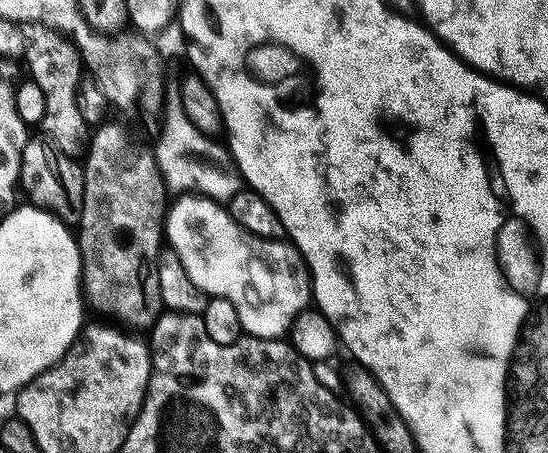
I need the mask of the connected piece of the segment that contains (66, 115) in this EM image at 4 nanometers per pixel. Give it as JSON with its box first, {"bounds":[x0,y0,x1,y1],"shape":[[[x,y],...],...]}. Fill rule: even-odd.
{"bounds":[22,25,88,159],"shape":[[[22,25],[26,51],[24,62],[30,68],[29,76],[38,84],[40,91],[44,91],[44,119],[40,129],[44,131],[45,140],[61,153],[78,159],[85,154],[88,144],[88,128],[86,117],[78,106],[78,84],[84,77],[82,54],[78,48],[55,29],[47,25]]]}

